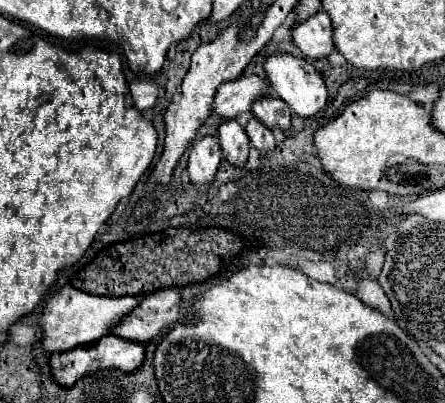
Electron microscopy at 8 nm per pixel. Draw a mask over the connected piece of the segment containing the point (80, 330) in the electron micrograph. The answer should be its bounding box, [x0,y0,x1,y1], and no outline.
[40,286,142,352]

